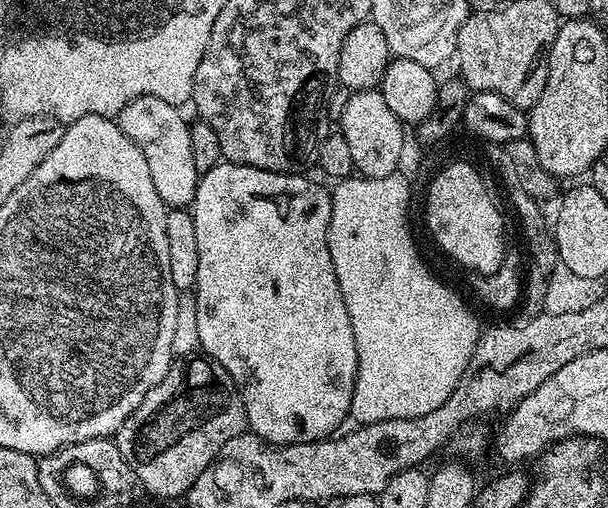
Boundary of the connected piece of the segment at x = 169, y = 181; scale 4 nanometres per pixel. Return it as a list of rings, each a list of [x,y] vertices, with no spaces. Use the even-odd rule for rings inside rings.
[[[138,96],[123,106],[116,117],[118,129],[144,154],[156,194],[160,194],[167,209],[189,209],[193,205],[200,175],[192,158],[190,124],[178,112],[181,111],[175,105],[164,102],[162,98]]]

